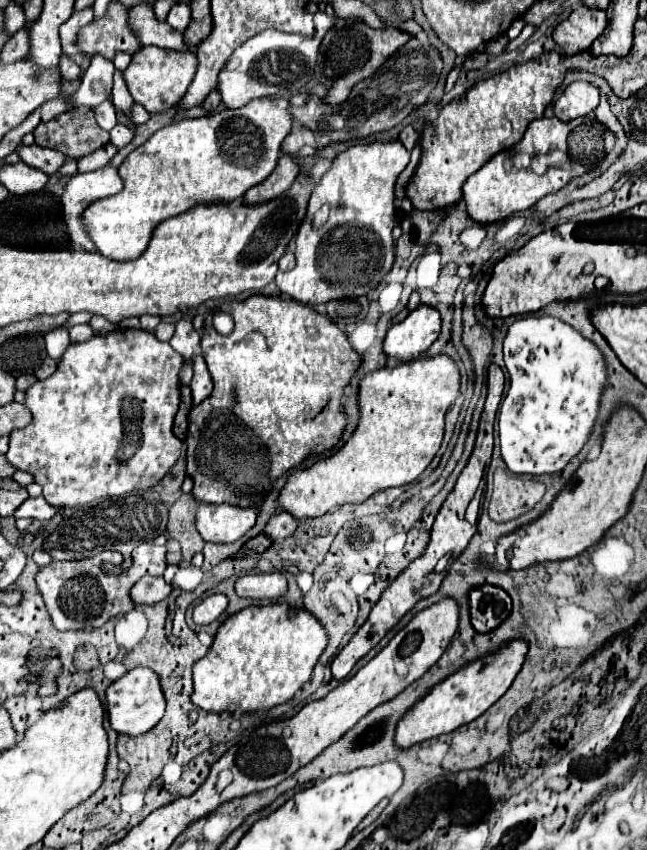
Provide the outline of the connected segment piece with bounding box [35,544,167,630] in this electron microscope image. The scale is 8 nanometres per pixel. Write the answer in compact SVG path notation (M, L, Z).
M141 544L131 552L133 566L121 576L107 576L99 570L97 554L83 560L51 562L37 574L37 588L43 596L47 612L57 630L95 630L101 628L109 618L125 614L133 608L129 590L143 576L163 576L167 568L167 546Z

